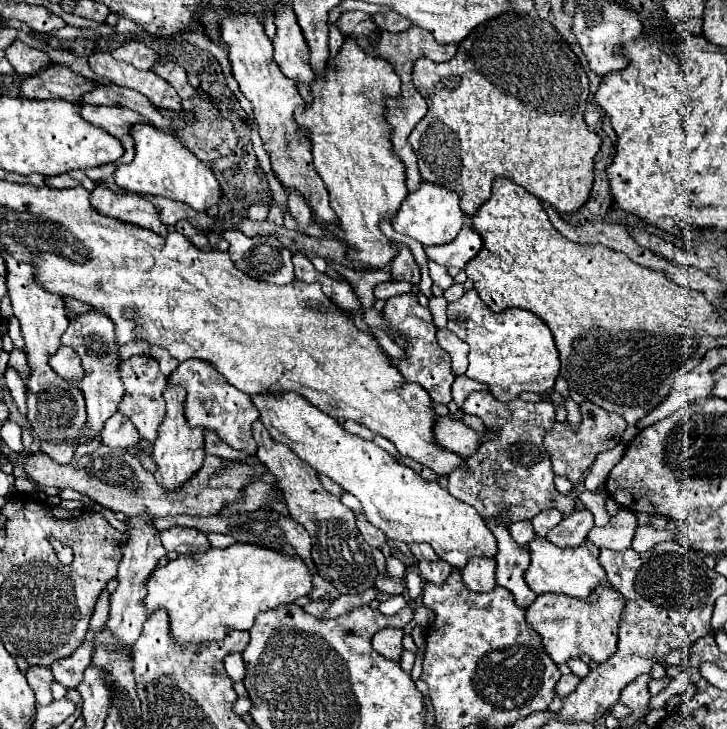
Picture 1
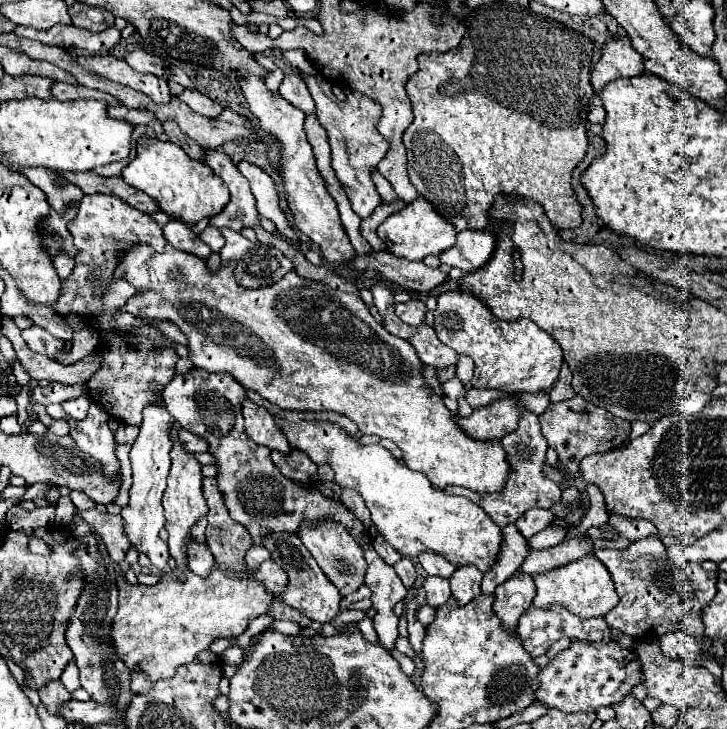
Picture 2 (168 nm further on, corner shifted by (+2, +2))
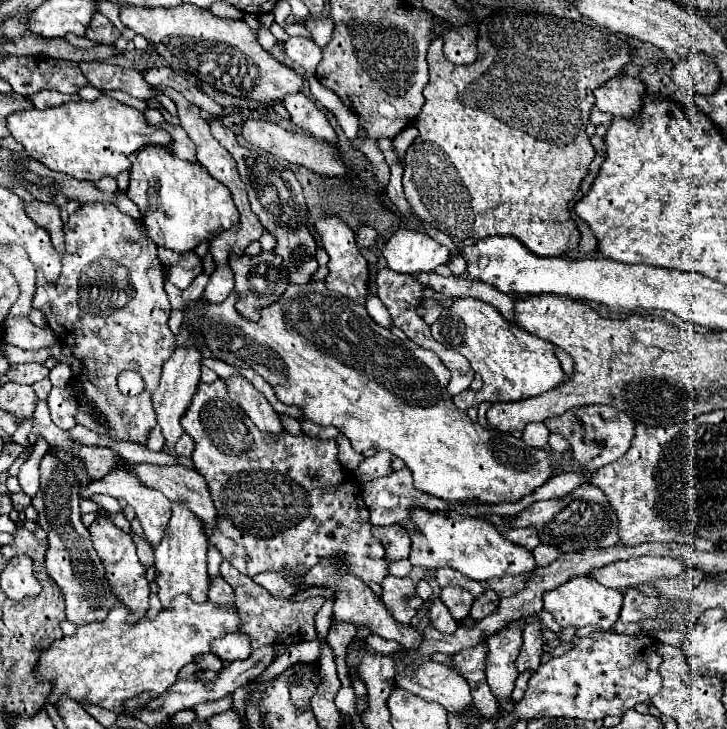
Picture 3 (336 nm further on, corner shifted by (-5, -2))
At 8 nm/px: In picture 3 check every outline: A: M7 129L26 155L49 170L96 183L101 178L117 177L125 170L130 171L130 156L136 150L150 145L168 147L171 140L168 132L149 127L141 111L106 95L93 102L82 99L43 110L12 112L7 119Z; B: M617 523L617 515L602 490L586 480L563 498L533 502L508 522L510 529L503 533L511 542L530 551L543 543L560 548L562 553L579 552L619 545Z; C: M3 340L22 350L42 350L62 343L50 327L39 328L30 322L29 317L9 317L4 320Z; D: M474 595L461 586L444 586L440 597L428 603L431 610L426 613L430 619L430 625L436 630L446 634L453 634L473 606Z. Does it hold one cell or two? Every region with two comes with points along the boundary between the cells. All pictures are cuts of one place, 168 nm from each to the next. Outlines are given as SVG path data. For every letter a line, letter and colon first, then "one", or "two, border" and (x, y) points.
A: one
B: two, border (510, 528), (532, 527), (542, 542)
C: one
D: two, border (440, 597), (452, 617), (458, 623)

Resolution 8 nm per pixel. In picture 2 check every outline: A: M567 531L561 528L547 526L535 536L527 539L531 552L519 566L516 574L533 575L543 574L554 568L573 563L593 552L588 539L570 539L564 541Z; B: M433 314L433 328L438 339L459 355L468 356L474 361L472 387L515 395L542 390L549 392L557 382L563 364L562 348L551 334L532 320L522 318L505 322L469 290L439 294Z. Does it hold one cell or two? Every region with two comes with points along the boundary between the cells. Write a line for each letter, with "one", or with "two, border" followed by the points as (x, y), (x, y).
A: two, border (563, 541), (543, 549), (531, 550)
B: one

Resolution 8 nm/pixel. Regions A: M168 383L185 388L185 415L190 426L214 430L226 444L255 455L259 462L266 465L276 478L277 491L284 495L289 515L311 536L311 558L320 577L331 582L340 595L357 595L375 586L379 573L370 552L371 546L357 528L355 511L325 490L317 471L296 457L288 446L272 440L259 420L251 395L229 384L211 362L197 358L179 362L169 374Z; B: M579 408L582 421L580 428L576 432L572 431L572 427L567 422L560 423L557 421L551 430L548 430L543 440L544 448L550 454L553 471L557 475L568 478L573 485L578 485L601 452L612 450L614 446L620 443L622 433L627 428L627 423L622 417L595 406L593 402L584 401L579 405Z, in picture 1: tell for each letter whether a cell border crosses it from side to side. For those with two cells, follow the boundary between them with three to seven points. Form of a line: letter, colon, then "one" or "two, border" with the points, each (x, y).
A: two, border (258, 418), (252, 425), (252, 436), (256, 444), (255, 454)
B: one

